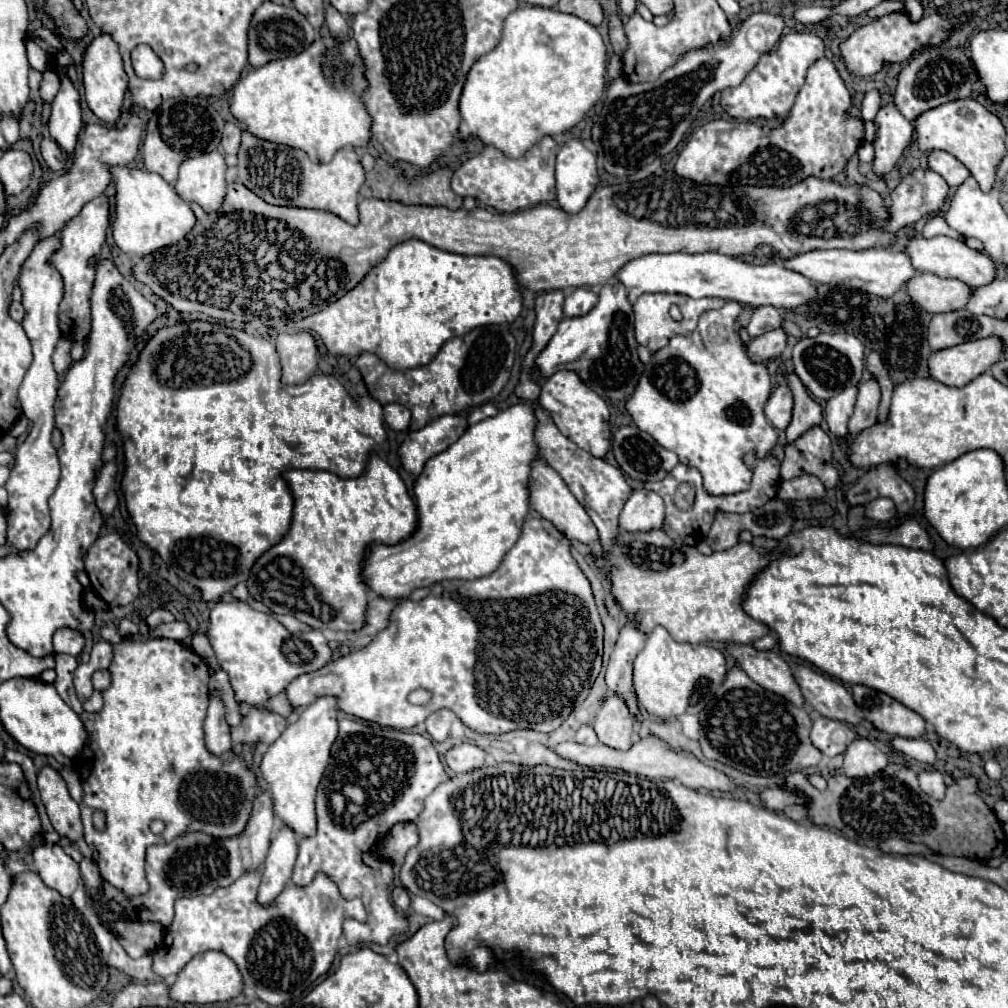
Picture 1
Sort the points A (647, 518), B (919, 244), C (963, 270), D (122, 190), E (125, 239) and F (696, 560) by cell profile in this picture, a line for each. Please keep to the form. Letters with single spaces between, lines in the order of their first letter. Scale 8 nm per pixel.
A
B C
D E
F

